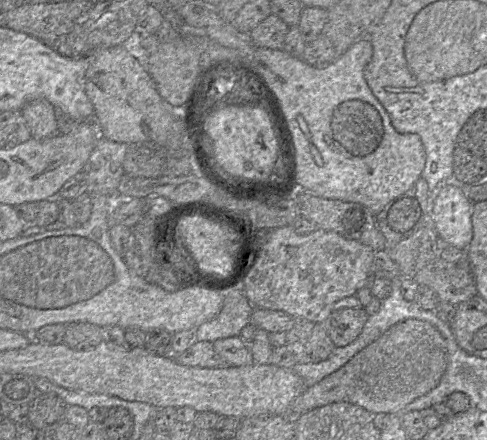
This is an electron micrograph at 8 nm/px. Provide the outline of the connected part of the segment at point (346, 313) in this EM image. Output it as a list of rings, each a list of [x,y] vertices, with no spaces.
[[[364,307],[342,308],[333,310],[323,324],[335,347],[344,347],[360,335],[368,317]]]

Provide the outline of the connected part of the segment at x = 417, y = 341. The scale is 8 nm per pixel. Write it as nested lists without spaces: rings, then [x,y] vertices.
[[[409,318],[387,329],[344,366],[298,396],[283,415],[296,422],[303,414],[331,403],[348,402],[378,414],[400,414],[406,405],[434,389],[449,362],[441,332],[425,320]]]

